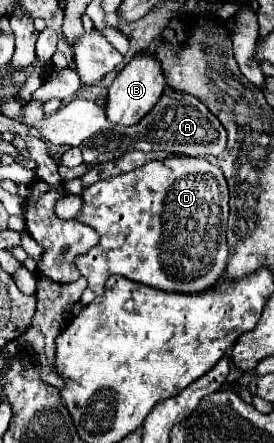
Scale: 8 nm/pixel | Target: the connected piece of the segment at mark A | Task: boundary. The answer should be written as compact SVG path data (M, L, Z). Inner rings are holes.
M166 89L166 93L160 97L160 101L154 105L154 109L142 117L136 125L122 127L110 123L106 117L104 105L98 105L96 101L86 99L86 103L80 103L80 115L78 121L46 121L42 115L42 105L30 101L22 109L24 123L28 127L36 127L44 139L48 139L52 145L62 147L78 147L86 163L92 163L98 159L98 155L114 153L114 151L148 151L148 153L182 153L182 155L208 155L218 157L226 149L228 133L224 125L210 113L210 109L194 95L178 93L174 89Z

